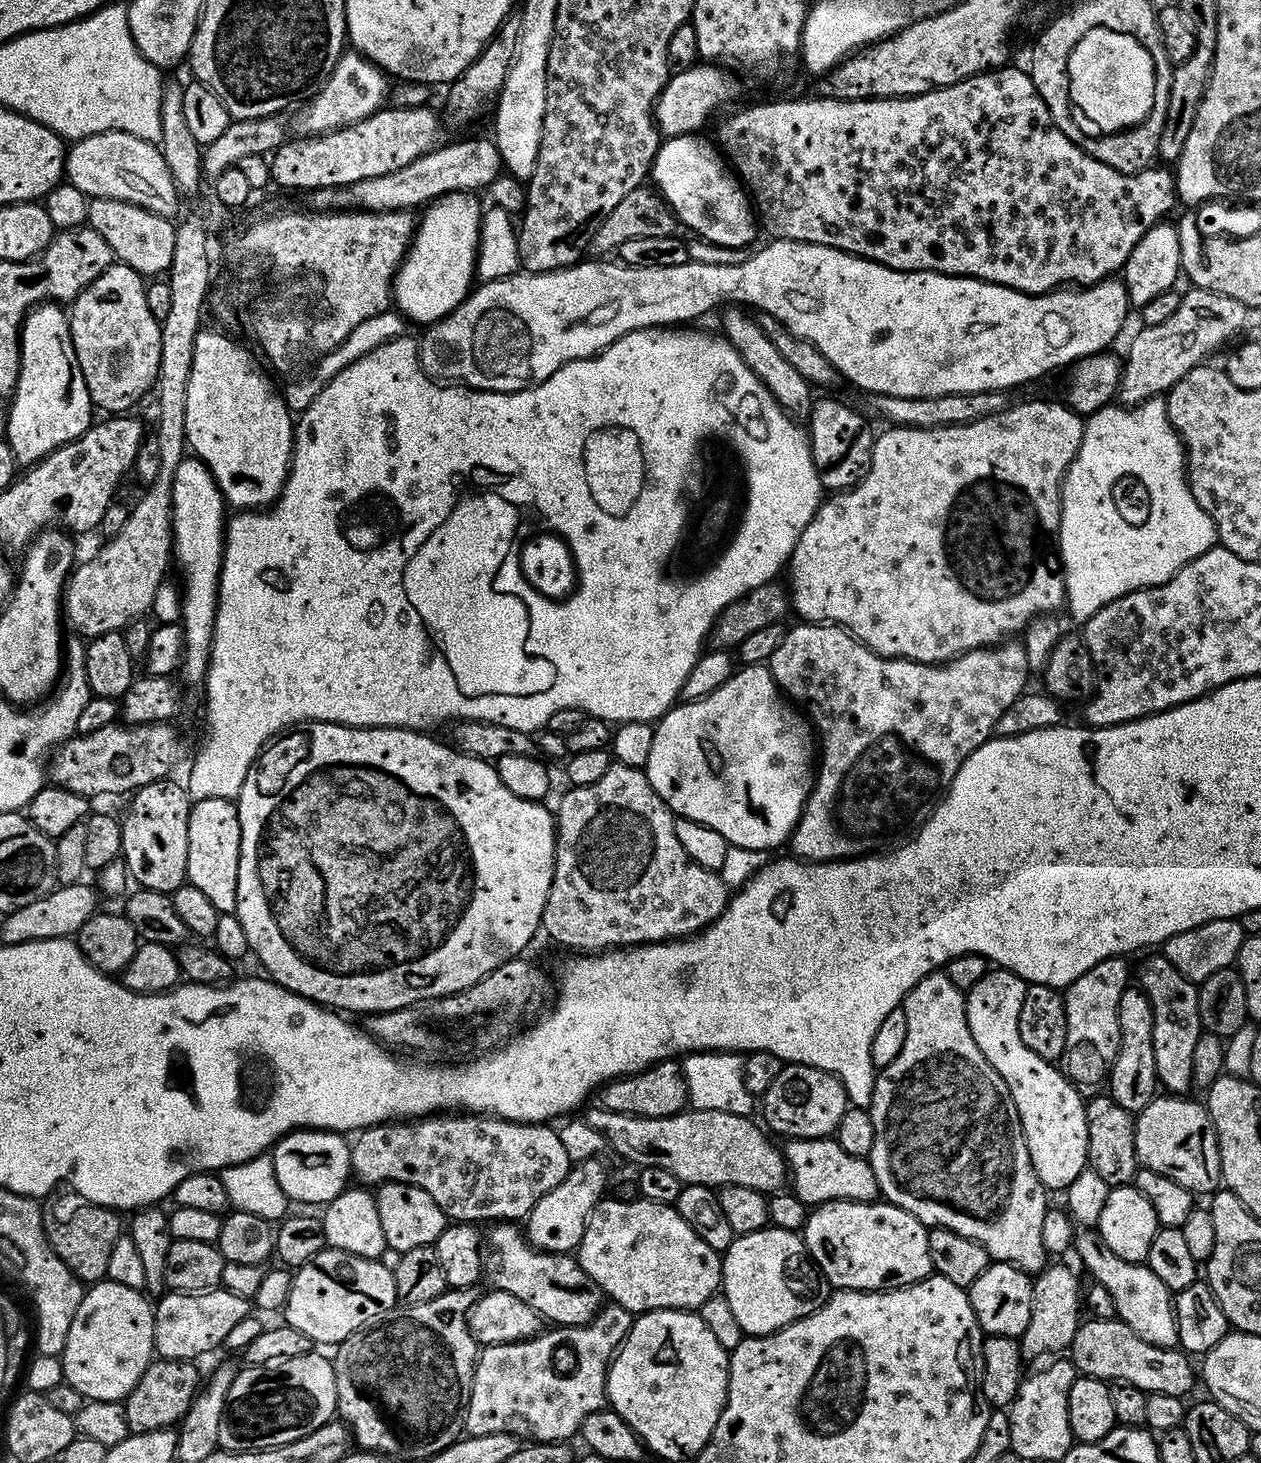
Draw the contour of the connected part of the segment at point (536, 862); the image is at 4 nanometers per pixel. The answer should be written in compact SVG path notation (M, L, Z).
M310 720L277 735L257 756L252 763L252 769L246 774L246 782L242 782L242 790L235 801L240 819L240 861L238 862L238 898L236 899L236 911L234 915L242 922L242 930L246 930L248 947L258 959L264 963L264 968L269 977L288 988L304 996L308 1000L315 1000L321 1006L327 1006L332 1010L348 1012L364 1012L363 1014L375 1014L377 1012L393 1012L399 1008L405 1008L411 1004L417 1004L423 1000L433 1000L439 996L454 996L457 992L474 986L486 974L490 974L498 966L502 966L508 960L515 960L520 952L532 939L540 928L542 910L546 906L546 898L550 890L550 882L554 874L554 862L556 861L556 822L551 811L543 807L543 803L526 798L518 798L518 794L506 790L502 786L502 778L498 778L495 767L487 760L479 760L477 756L468 756L465 752L457 752L455 747L447 743L439 744L431 740L428 734L420 730L406 728L349 728L346 724L330 724L326 720Z

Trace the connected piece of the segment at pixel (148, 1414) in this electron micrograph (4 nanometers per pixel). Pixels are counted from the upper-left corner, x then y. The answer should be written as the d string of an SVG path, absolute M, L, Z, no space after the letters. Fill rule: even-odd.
M153 1359L123 1401L129 1433L153 1432L179 1425L202 1388L202 1376L200 1378L196 1367L190 1360Z

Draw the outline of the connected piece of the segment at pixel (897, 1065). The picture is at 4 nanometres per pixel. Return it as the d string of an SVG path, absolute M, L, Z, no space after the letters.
M937 970L926 974L926 978L922 978L922 982L918 982L918 986L914 986L914 990L910 990L910 994L904 996L902 1007L906 1014L906 1042L902 1046L902 1054L898 1054L898 1058L894 1058L890 1066L879 1069L876 1073L876 1081L872 1083L870 1111L874 1122L874 1146L872 1153L866 1159L874 1170L874 1178L880 1187L880 1196L887 1203L914 1214L914 1218L918 1218L926 1226L945 1228L954 1234L962 1234L962 1238L970 1238L978 1242L986 1249L993 1261L1013 1264L1029 1274L1043 1272L1050 1260L1049 1253L1045 1252L1042 1242L1042 1226L1046 1214L1050 1211L1049 1193L1036 1177L1036 1171L1030 1162L1030 1154L1026 1146L1022 1122L1014 1106L1014 1098L1010 1098L1010 1090L1002 1074L998 1074L998 1070L994 1070L994 1066L986 1062L986 1054L978 1050L978 1042L974 1042L974 1034L970 1034L970 1026L966 1018L965 993L956 988L954 982L950 982L947 971Z

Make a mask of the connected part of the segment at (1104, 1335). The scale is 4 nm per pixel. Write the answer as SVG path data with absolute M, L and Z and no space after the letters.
M1088 1318L1081 1322L1072 1339L1070 1359L1079 1375L1093 1376L1105 1382L1119 1382L1130 1386L1138 1386L1138 1390L1147 1393L1174 1394L1184 1398L1187 1397L1187 1392L1191 1390L1192 1383L1195 1380L1197 1383L1198 1380L1197 1369L1196 1372L1192 1369L1192 1364L1188 1361L1191 1359L1179 1347L1163 1348L1162 1346L1154 1346L1150 1342L1138 1338L1138 1334L1134 1334L1134 1330L1130 1330L1130 1326L1126 1326L1123 1320L1119 1318L1115 1320Z

